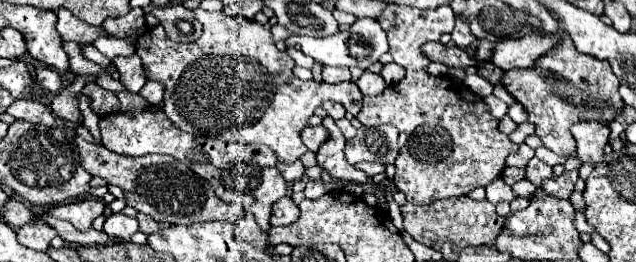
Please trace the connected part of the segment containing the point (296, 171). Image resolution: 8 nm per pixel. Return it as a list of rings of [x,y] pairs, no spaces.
[[[295,160],[293,164],[277,162],[277,168],[279,168],[279,172],[283,174],[283,178],[285,178],[289,184],[293,184],[295,180],[301,180],[301,178],[303,178],[303,170],[305,170],[305,166],[301,164],[301,160]]]

